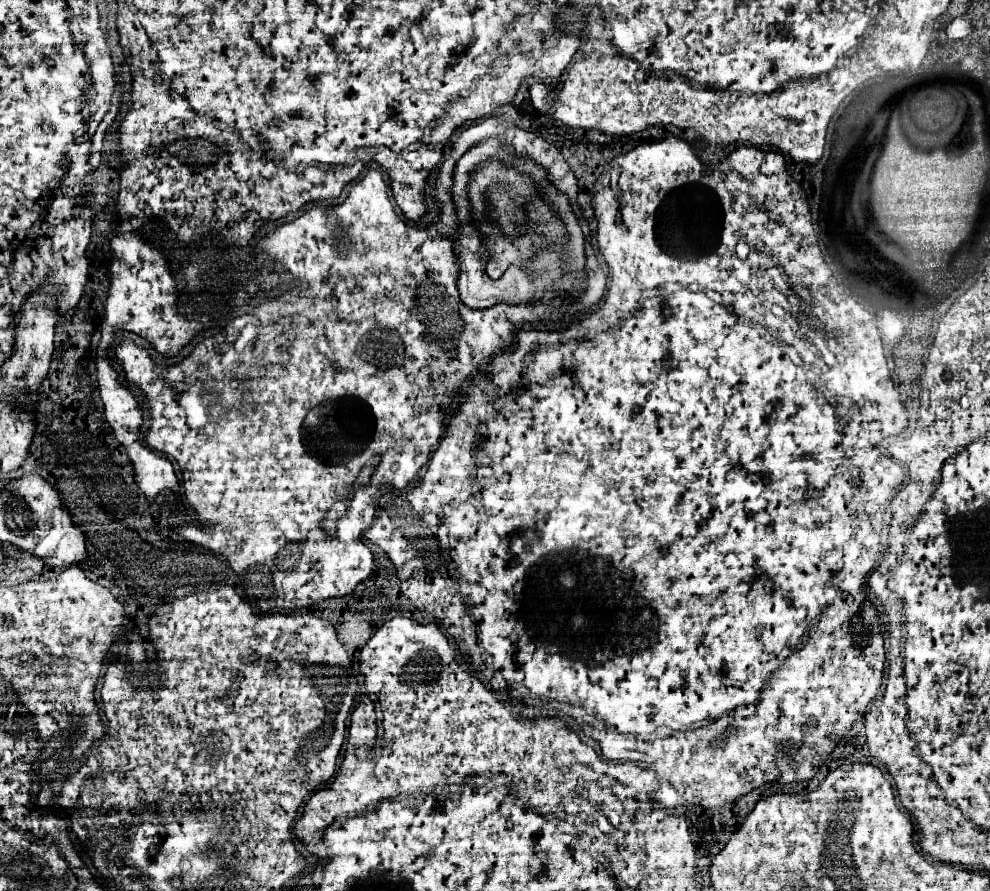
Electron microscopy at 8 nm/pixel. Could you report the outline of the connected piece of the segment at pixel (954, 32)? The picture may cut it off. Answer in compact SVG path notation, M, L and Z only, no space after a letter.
M956 17L944 31L946 31L948 39L964 39L964 37L970 35L972 27L970 27L970 21L966 21L962 17Z

